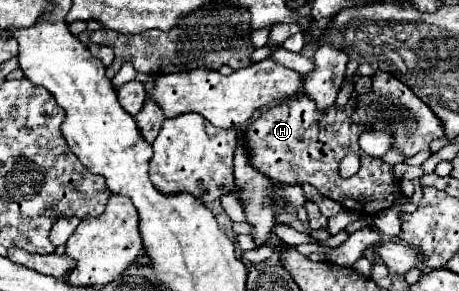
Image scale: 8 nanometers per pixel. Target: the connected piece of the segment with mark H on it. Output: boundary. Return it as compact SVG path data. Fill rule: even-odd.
M303 92L291 96L279 106L265 110L241 132L241 140L249 152L251 166L275 182L313 184L323 196L333 198L345 208L359 214L377 214L379 210L391 208L405 198L399 180L393 178L391 166L381 158L371 158L361 152L357 138L363 128L355 126L349 120L351 112L351 104L347 104L345 110L331 106L325 112L317 112L315 102ZM347 154L357 154L361 158L361 168L355 176L343 180L339 176L339 164Z

